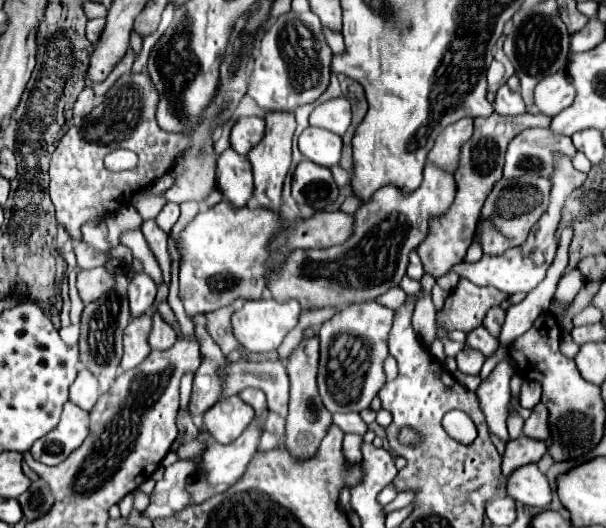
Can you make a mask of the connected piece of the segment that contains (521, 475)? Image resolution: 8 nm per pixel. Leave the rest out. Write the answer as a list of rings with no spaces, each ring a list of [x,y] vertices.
[[[524,465],[516,469],[508,477],[508,495],[514,501],[520,501],[522,505],[530,507],[548,507],[552,501],[552,489],[544,473],[540,473],[538,465]]]

